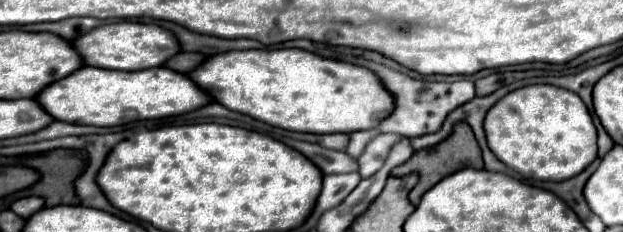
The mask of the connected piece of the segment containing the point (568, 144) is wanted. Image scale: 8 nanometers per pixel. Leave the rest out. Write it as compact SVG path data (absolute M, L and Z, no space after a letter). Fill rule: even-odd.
M527 85L501 97L485 117L485 135L489 149L507 167L515 169L527 179L541 181L563 181L579 175L597 157L597 131L585 103L567 89L555 85Z

